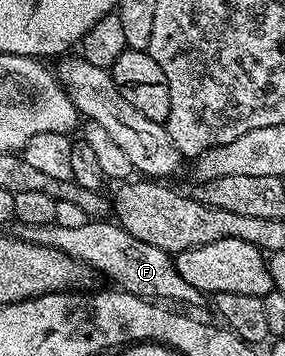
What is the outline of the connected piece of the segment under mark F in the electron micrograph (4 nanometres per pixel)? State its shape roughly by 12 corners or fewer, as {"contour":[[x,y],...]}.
{"contour":[[116,220],[18,224],[122,293],[202,304],[170,253]]}

